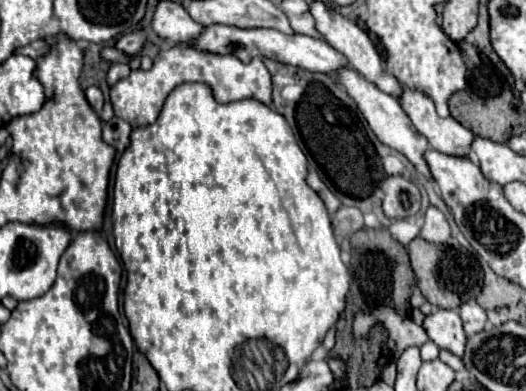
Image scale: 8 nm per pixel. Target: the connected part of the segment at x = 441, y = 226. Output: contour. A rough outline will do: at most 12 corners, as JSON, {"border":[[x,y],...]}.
{"border":[[430,206],[424,214],[420,236],[434,244],[446,244],[450,224]]}

